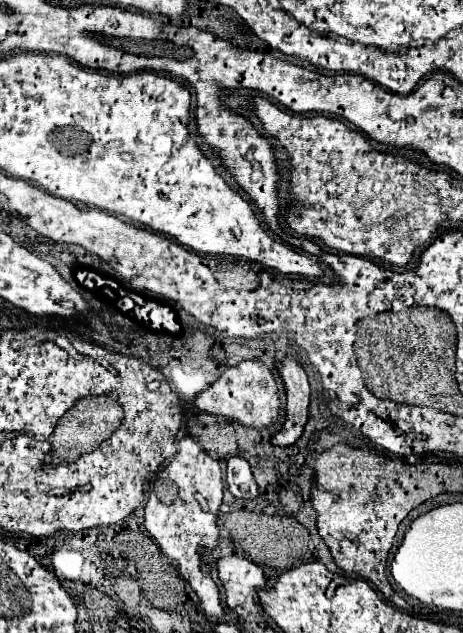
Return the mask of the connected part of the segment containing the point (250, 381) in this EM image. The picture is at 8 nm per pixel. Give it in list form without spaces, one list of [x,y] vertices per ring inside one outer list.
[[[242,361],[236,367],[228,367],[222,377],[206,391],[196,397],[196,407],[204,413],[224,417],[228,421],[238,421],[244,427],[252,429],[268,429],[272,423],[280,421],[282,401],[278,397],[276,379],[270,369],[260,361]]]

